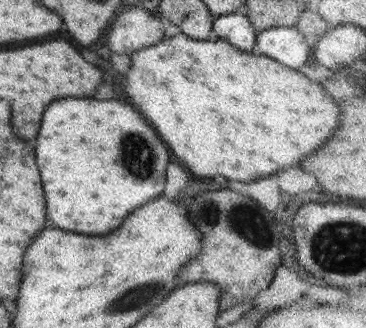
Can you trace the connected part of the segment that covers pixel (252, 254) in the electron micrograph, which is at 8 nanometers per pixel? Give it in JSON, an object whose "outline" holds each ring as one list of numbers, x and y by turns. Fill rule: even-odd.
{"outline":[[230,189,208,191,192,197,187,211,190,221,202,235,202,250,178,273,180,281,208,281,220,287,220,312,236,304,254,299,260,290,272,282,280,265,280,233,274,231,274,219,258,207,256,201],[258,231,258,239,256,239]]}

